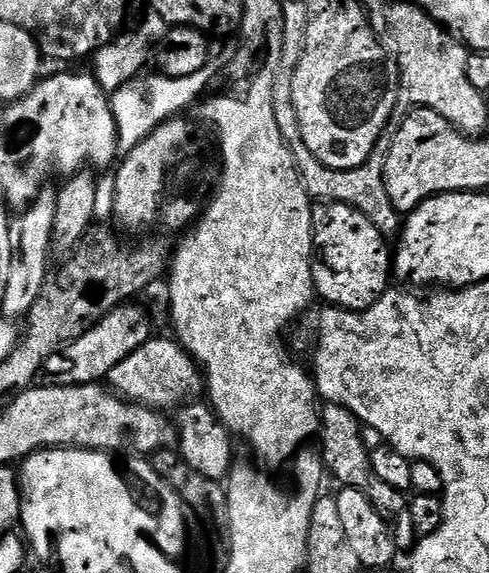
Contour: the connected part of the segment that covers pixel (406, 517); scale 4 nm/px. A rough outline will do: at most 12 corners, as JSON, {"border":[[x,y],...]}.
{"border":[[344,405],[322,406],[324,470],[360,489],[396,550],[417,540],[408,498],[371,472],[361,423]]}

